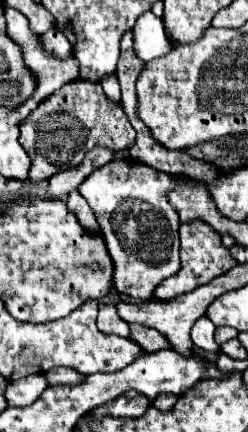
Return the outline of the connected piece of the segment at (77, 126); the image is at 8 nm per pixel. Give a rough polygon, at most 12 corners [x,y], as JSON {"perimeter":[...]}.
{"perimeter":[[98,83],[60,87],[20,125],[32,183],[132,129]]}

